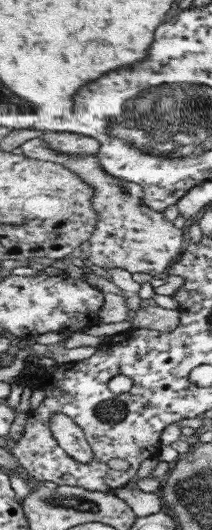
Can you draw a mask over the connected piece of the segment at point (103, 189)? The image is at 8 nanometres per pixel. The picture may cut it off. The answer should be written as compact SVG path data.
M40 134L33 136L33 140L25 142L21 149L23 155L31 159L50 161L71 169L91 185L93 191L91 208L95 210L99 220L95 224L91 238L81 246L89 264L104 269L122 268L130 273L141 272L153 277L178 259L181 252L181 235L185 231L174 228L171 222L163 218L162 212L155 212L147 204L143 204L143 188L137 183L111 176L100 167L95 155L67 156L55 152Z

